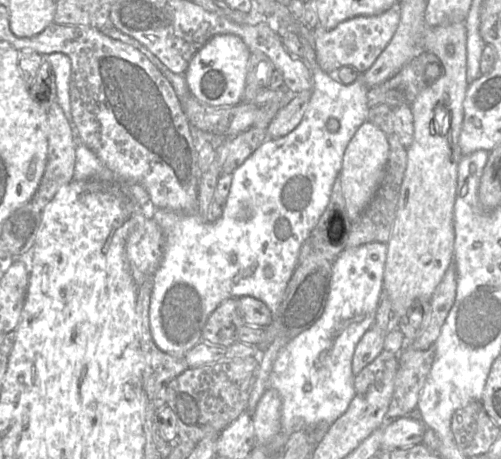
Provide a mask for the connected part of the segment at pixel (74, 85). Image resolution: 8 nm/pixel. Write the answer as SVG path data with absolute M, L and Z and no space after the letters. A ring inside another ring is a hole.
M52 22L40 33L30 36L29 43L29 49L22 51L35 51L41 55L62 52L70 57L71 125L77 142L88 147L118 179L142 185L155 208L182 215L198 214L202 172L191 132L192 124L172 84L157 67L132 45L84 25Z

